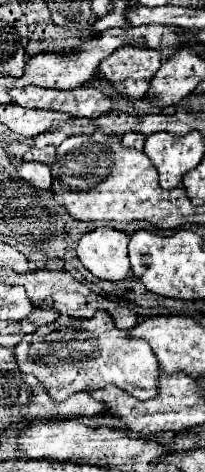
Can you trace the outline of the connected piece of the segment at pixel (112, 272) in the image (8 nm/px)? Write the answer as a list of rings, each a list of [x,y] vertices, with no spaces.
[[[110,227],[88,231],[78,241],[78,259],[98,279],[126,279],[130,275],[130,261],[126,251],[128,239],[128,233]]]

